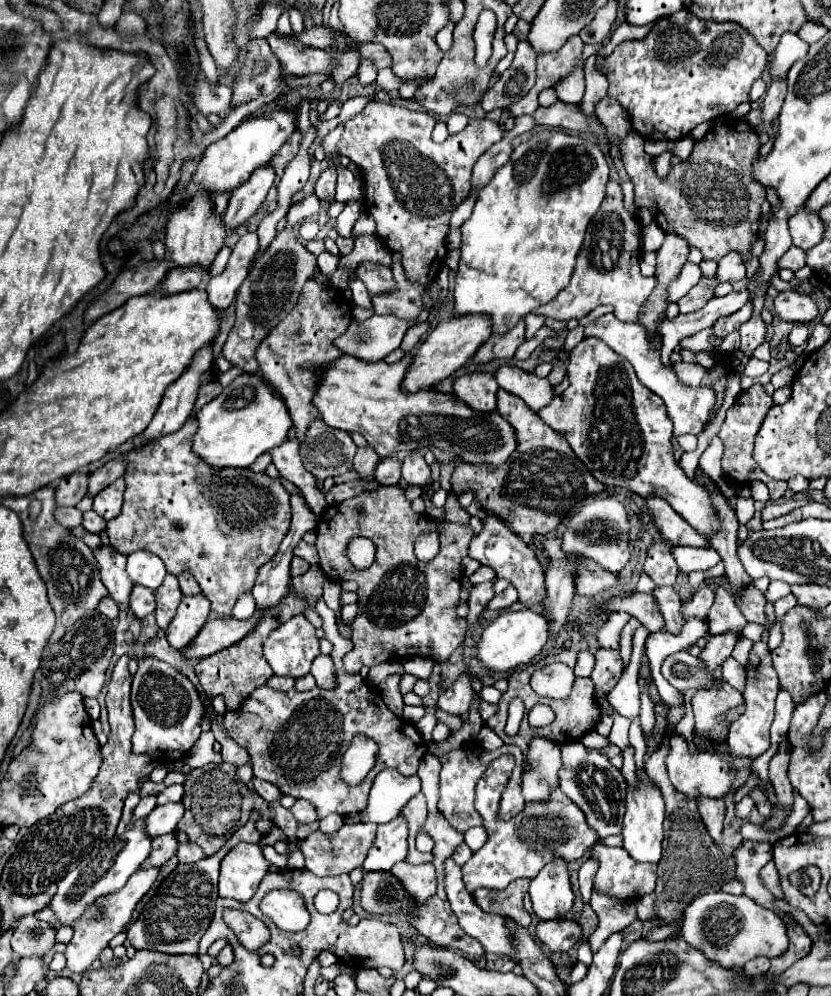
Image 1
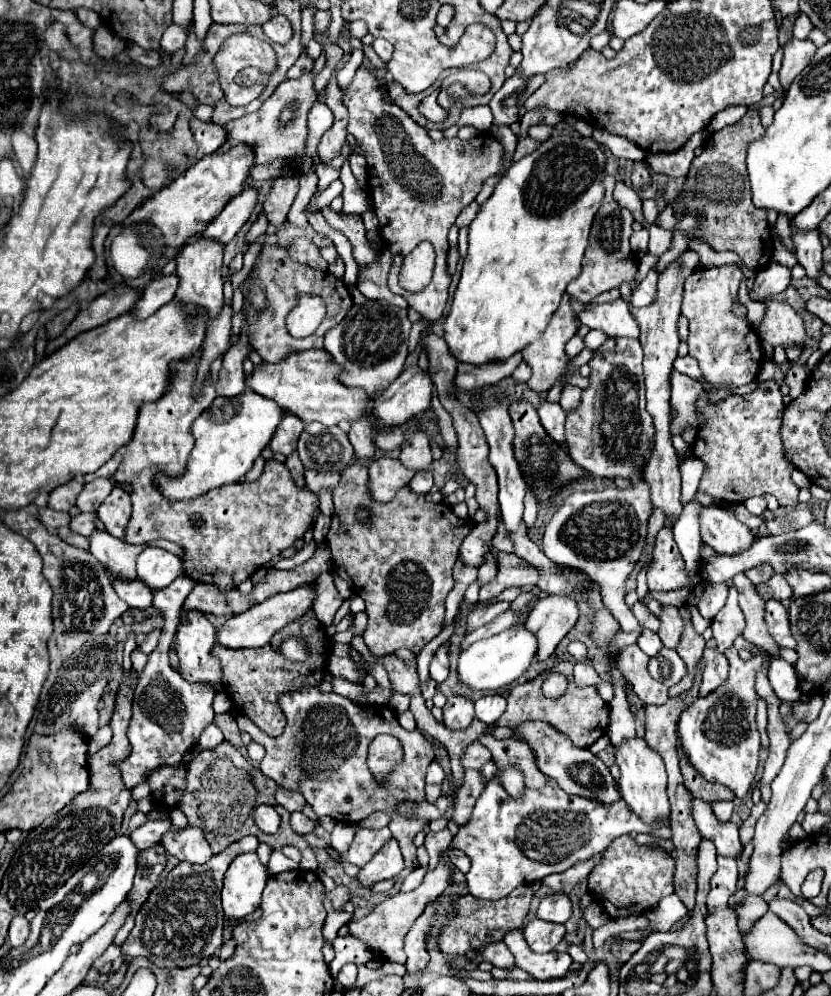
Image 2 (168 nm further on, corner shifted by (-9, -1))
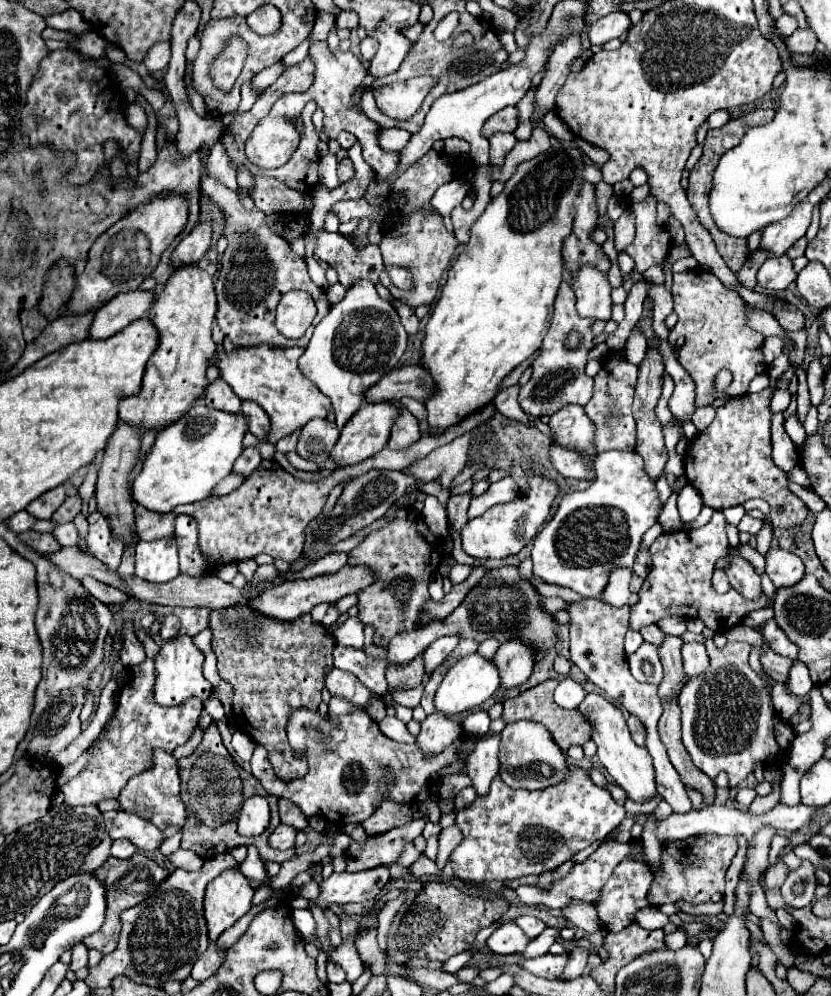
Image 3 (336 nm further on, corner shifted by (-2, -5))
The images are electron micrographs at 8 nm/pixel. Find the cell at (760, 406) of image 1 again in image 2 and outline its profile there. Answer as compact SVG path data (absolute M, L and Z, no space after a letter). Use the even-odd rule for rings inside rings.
M764 381L756 391L748 395L732 395L718 407L708 407L704 395L696 401L696 407L708 417L706 429L698 431L698 437L692 445L692 451L698 459L708 465L700 481L700 491L730 503L742 503L754 495L772 493L780 505L794 507L798 505L798 487L792 483L792 463L782 457L780 425L782 425L782 393L778 383Z

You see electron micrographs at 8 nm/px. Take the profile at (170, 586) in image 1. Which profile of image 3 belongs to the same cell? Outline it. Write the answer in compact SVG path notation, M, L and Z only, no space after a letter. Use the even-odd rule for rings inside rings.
M145 659L137 667L129 669L129 683L123 683L123 687L119 687L117 691L115 717L105 725L105 735L87 749L91 753L89 763L81 769L79 775L75 775L61 787L67 805L93 805L101 799L115 799L129 777L139 775L143 769L151 767L149 757L153 749L161 747L173 753L191 737L193 729L197 727L203 703L199 699L189 699L179 707L159 707L151 697L153 685L153 659Z

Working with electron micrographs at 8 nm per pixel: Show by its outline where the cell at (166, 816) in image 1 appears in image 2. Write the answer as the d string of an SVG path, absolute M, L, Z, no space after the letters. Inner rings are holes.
M154 819L154 821L148 821L148 823L144 823L142 827L138 827L138 829L130 835L130 839L132 839L134 845L142 851L142 849L152 847L154 843L160 843L162 833L170 831L170 827L172 827L172 821L170 821L170 819Z

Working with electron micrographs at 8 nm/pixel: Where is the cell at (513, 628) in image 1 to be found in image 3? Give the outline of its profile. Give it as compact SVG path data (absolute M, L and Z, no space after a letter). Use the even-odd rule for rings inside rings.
M471 653L447 671L445 679L441 681L435 693L435 713L441 713L445 717L455 717L459 713L471 711L479 707L483 701L487 701L489 697L493 697L497 687L499 687L497 667L491 661L485 661L483 657L479 657L477 653Z

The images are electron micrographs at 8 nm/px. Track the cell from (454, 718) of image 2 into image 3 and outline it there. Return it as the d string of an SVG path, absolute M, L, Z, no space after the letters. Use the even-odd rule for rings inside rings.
M429 715L421 723L421 731L417 735L417 745L423 751L423 755L431 757L443 751L447 745L451 745L461 735L461 725L453 719L447 719L443 715Z

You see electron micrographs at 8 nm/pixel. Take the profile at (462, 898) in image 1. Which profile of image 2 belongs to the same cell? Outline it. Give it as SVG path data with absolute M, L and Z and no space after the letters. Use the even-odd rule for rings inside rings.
M514 929L508 931L502 939L506 943L506 947L512 951L512 955L516 957L516 967L524 969L526 973L530 973L534 979L554 979L554 977L564 977L570 971L572 965L572 957L568 953L558 953L558 951L550 951L550 953L534 953L530 951L530 947L526 947L526 941L522 939L522 931Z

